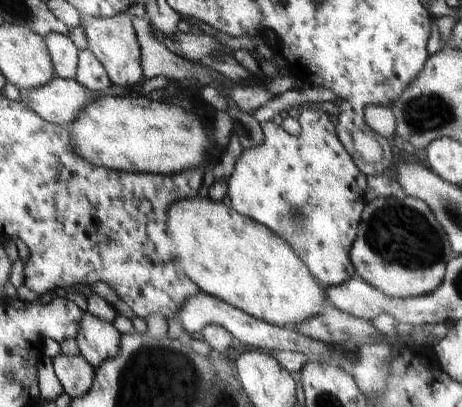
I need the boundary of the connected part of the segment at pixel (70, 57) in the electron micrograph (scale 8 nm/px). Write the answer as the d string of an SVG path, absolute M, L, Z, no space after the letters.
M48 33L44 37L55 73L60 78L75 80L79 50L69 36Z

